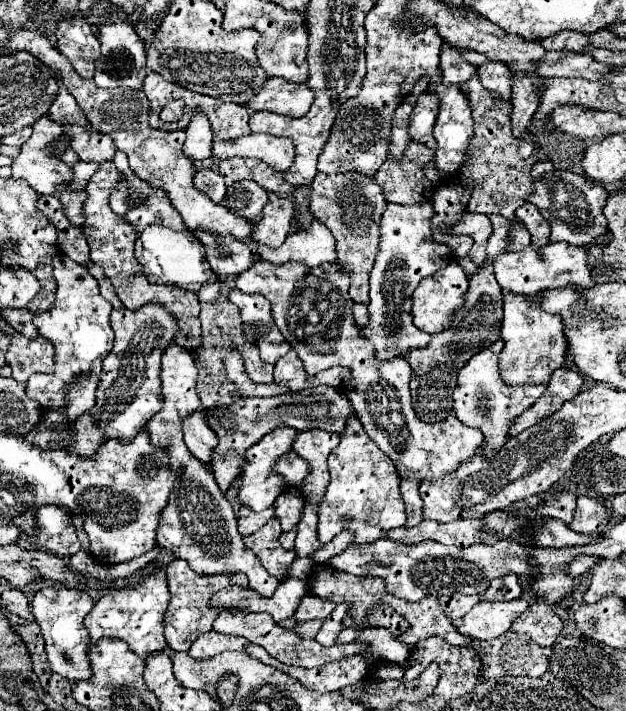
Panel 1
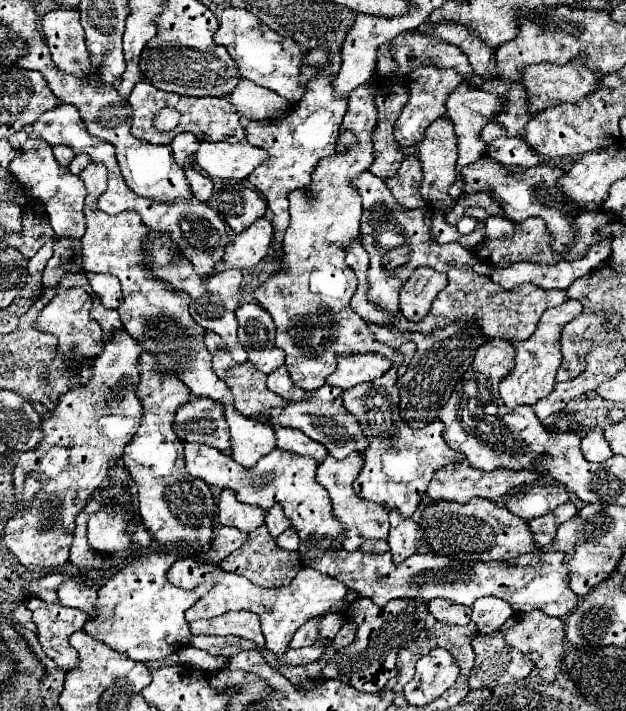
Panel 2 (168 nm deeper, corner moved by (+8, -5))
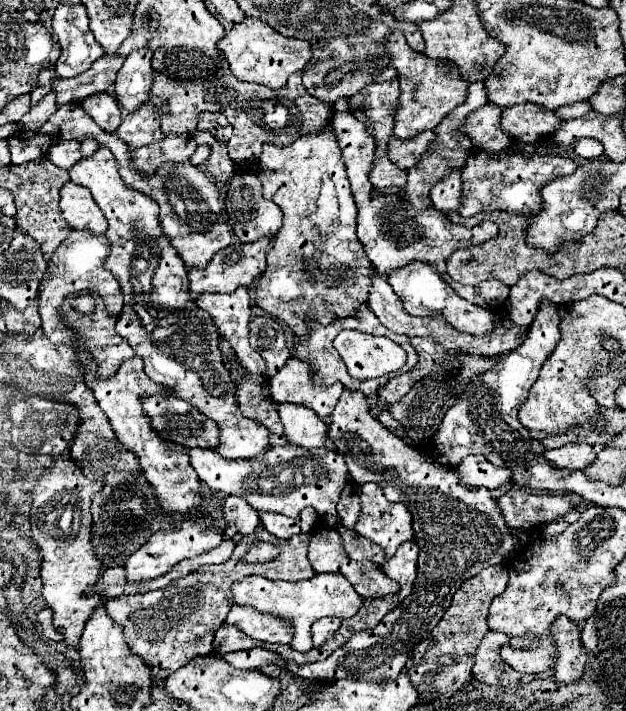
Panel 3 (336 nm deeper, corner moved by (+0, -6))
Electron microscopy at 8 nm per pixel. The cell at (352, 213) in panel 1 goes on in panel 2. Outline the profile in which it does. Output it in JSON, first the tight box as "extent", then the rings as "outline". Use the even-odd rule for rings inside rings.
{"extent":[345,240,569,342],"outline":[[[355,240],[347,248],[345,262],[359,278],[359,286],[357,286],[357,292],[355,292],[353,300],[351,300],[351,308],[371,324],[381,324],[381,326],[391,326],[393,324],[403,332],[431,334],[431,330],[455,324],[457,320],[463,320],[463,322],[475,320],[475,324],[483,330],[483,336],[487,336],[487,338],[501,338],[501,340],[517,340],[517,342],[521,342],[521,340],[527,340],[535,332],[535,326],[537,326],[541,314],[547,308],[559,306],[565,300],[569,300],[565,290],[539,290],[537,286],[517,286],[515,290],[503,290],[499,284],[495,284],[493,280],[489,280],[485,276],[475,274],[473,270],[461,270],[461,268],[453,266],[447,272],[449,284],[441,292],[441,298],[435,298],[435,302],[433,302],[429,314],[425,316],[425,320],[415,324],[415,322],[403,318],[401,312],[387,314],[387,310],[381,310],[381,306],[375,306],[373,302],[369,302],[369,298],[367,298],[367,290],[369,290],[369,280],[367,280],[369,254],[361,246],[361,240]]]}

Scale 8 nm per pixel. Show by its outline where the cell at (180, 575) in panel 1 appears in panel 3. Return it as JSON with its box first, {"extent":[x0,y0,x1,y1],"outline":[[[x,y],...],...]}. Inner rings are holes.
{"extent":[229,573,363,653],"outline":[[[317,573],[311,579],[297,581],[297,583],[271,581],[271,579],[265,579],[259,575],[251,575],[251,577],[243,577],[237,583],[233,583],[229,595],[231,595],[233,605],[253,607],[261,613],[269,613],[269,615],[285,621],[287,625],[291,625],[291,629],[293,629],[291,649],[295,649],[299,653],[307,653],[313,647],[311,645],[313,621],[317,621],[321,617],[349,619],[363,605],[361,595],[357,595],[355,589],[351,587],[351,583],[347,579],[343,579],[343,575],[339,575],[339,573]]]}

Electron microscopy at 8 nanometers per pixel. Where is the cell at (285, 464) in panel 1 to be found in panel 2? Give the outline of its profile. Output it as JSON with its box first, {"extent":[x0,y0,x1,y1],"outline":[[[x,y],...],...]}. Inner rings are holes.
{"extent":[185,442,345,556],"outline":[[[189,442],[185,444],[185,468],[193,478],[199,478],[209,486],[217,486],[221,490],[229,488],[235,492],[239,502],[261,506],[263,510],[269,510],[273,504],[281,504],[287,518],[293,520],[295,530],[301,538],[301,546],[299,546],[301,556],[305,556],[305,552],[309,550],[307,538],[319,540],[323,536],[331,536],[335,550],[341,550],[339,546],[345,538],[343,526],[335,520],[331,512],[327,490],[323,490],[315,482],[317,466],[319,462],[315,462],[315,458],[307,458],[307,456],[299,456],[299,454],[291,454],[275,448],[269,454],[265,454],[255,466],[245,468],[245,466],[239,466],[229,454],[223,454],[211,446],[189,444]]]}

